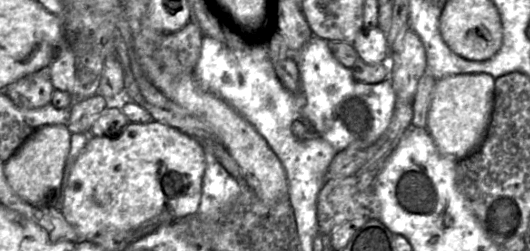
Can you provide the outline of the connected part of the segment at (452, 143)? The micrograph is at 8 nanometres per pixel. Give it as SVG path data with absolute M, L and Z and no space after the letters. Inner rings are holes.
M486 73L451 75L437 80L427 130L441 154L458 161L480 148L490 124L494 94L495 78Z

